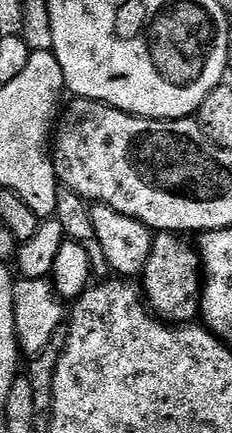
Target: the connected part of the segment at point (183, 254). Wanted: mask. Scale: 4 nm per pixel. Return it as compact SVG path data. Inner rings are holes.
M161 232L155 236L155 241L151 247L151 253L149 254L149 262L145 262L145 270L141 273L141 291L151 309L160 320L169 324L190 324L200 315L199 303L203 297L203 264L199 261L199 254L194 243L191 244L190 239L184 238L182 235L174 232Z

